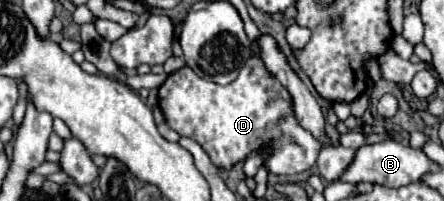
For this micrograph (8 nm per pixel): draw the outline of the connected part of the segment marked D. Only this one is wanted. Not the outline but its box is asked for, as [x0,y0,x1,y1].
[158,56,322,176]

